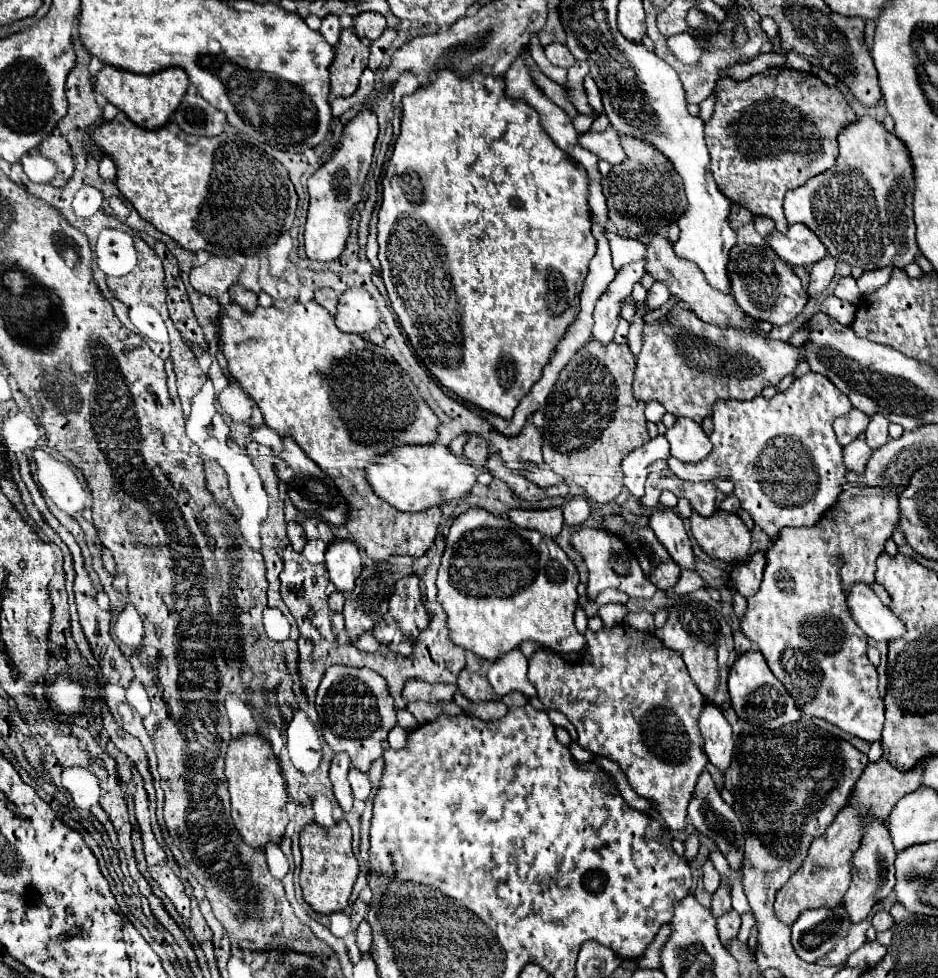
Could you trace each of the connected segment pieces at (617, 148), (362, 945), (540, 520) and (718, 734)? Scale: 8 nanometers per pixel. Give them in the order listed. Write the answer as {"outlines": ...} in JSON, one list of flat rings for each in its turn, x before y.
{"outlines":[[[608,127,604,133,582,133,580,135,580,145,600,159,608,161,610,165,620,165,624,163,624,149,620,145,620,135]],[[362,921,356,929,356,937,358,937,358,949,362,953,368,953,370,945,372,945,372,929,368,925,368,921]],[[510,509,508,517,514,525,520,529,532,529,538,531,546,537,556,539,558,533,562,531,564,519,562,519,562,509,544,509,544,511,526,511,526,509]],[[706,701,706,707,700,715,700,731,704,737,704,751,710,759,710,763,714,767,718,767,720,771,726,771,730,761,732,761,732,749,734,749,734,741,732,741,732,727,726,721,726,717,722,715,722,711,718,707,714,707,712,703]]]}

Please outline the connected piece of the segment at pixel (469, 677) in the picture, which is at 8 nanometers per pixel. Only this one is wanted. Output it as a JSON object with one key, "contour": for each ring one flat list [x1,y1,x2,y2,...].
{"contour":[[466,669,458,677,458,689,470,701,490,701,490,699,496,699,496,693,492,693,492,687,488,685,486,677,474,675,474,673,466,671]]}

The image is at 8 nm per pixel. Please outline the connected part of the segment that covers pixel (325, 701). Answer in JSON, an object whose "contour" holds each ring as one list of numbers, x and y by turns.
{"contour":[[344,665,328,667,318,687,316,711,324,741,334,753,348,753,352,767,362,773,368,773,370,765,388,749,386,735,396,725,396,709,386,681,376,671]]}

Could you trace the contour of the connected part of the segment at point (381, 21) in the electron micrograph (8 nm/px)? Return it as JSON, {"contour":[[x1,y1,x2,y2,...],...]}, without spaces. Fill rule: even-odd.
{"contour":[[360,13,354,17,354,31,360,39,378,39,386,29,386,17,380,13]]}

